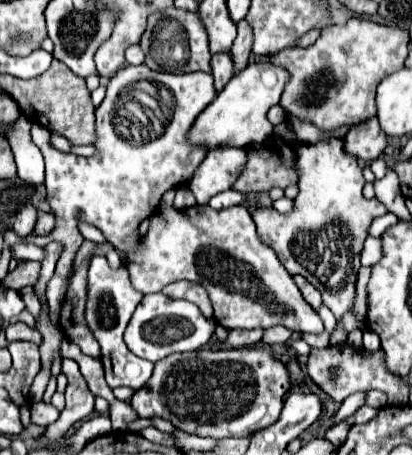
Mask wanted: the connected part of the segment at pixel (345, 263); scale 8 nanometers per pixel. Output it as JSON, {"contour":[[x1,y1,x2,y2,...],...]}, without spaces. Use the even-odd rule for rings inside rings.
{"contour":[[331,139,327,143,319,143,319,145,299,145,297,147,297,157,295,157,295,167,297,167,297,175,299,175,299,195,295,197,295,207,291,213,277,213,271,211,267,207,255,207,251,211,251,217,257,225,259,237,271,247,275,249,279,261,285,265,285,269,293,275,303,275,309,283,313,283,321,295,323,295,323,305,327,305,339,324,341,315,345,311,349,311,355,303,355,281,357,281,357,273,359,273,359,255,363,251,363,243,369,237,369,227,371,221,379,215,387,213,387,207,377,199,365,199,361,189,363,189,363,175,361,175,361,167,357,165,357,159,345,151,345,143,343,139],[325,229,333,229,333,237,331,239,323,239,321,233,325,233]]}

